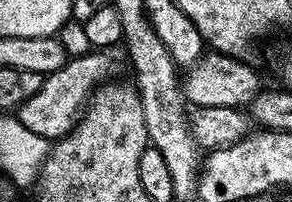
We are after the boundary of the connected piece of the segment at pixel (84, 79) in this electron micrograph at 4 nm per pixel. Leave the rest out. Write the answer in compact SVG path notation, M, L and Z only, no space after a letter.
M91 50L88 56L68 59L55 73L45 76L41 90L29 98L17 110L17 118L25 130L33 130L33 134L41 134L49 142L62 140L76 124L79 123L81 113L89 103L89 97L95 89L104 83L111 72L111 60L106 51Z

